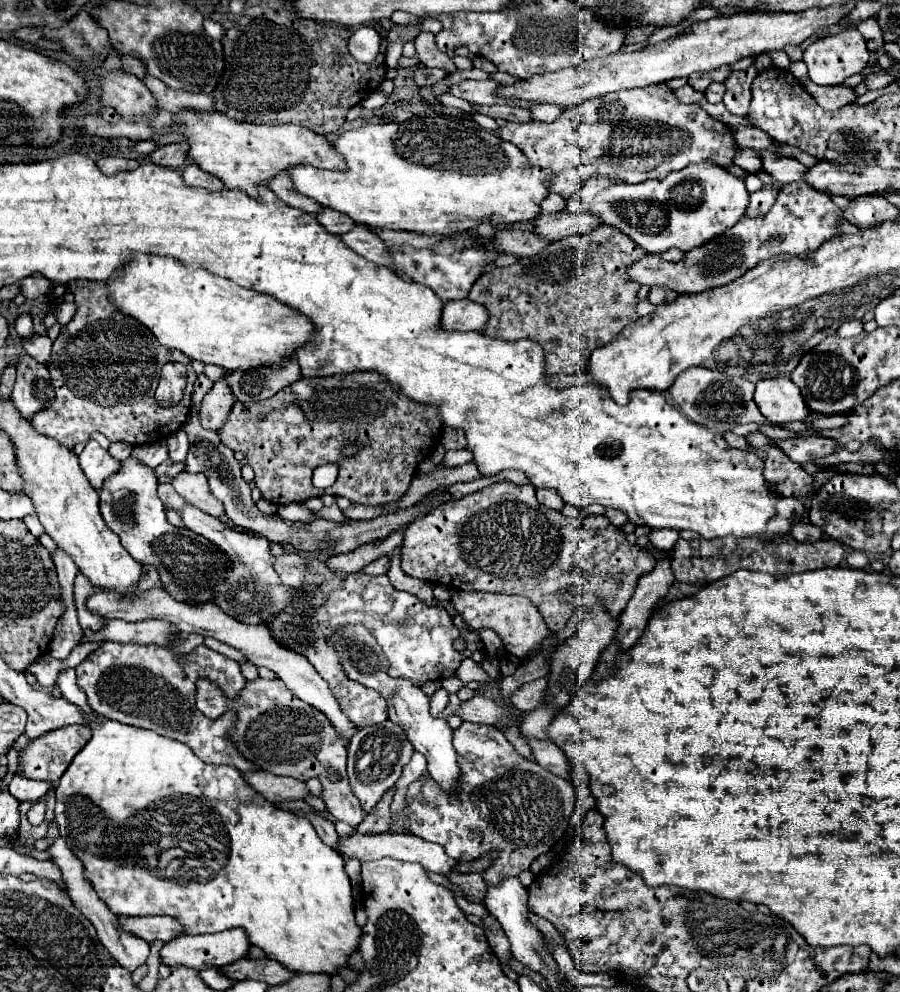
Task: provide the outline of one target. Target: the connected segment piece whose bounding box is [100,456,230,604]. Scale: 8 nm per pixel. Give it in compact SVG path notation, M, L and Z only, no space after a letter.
M132 456L126 458L122 462L122 470L104 480L100 488L100 512L106 526L120 536L122 546L136 562L158 568L164 590L176 600L184 600L188 604L214 600L210 590L214 590L222 574L226 574L230 568L226 554L192 530L168 524L164 506L156 494L156 486L158 480L152 468L140 464Z

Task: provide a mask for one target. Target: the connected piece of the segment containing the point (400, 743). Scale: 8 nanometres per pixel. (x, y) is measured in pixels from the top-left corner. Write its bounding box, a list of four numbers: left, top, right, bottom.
[348,720,414,814]

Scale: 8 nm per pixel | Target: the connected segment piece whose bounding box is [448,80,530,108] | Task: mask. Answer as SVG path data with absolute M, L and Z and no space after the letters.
M464 80L458 84L452 84L448 88L448 92L452 96L464 98L470 104L510 104L510 106L520 106L520 108L530 108L528 102L522 100L504 100L500 96L496 96L496 90L500 88L500 84L496 84L494 80Z

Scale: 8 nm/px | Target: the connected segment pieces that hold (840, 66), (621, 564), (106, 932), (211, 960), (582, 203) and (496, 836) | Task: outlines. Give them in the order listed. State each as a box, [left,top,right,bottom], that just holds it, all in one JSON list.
[[802,30,870,86],[402,482,654,632],[46,822,150,972],[160,928,250,970],[566,162,748,254],[408,722,576,884]]

